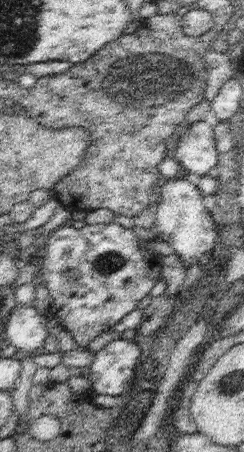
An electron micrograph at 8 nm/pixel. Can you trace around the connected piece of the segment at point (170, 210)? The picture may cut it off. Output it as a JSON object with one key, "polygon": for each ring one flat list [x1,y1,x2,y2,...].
{"polygon":[[172,177,162,187,161,203,158,205,158,238,169,242,182,257,186,266,201,262,204,256,212,255,221,240,218,224,206,204,202,189,190,179]]}

